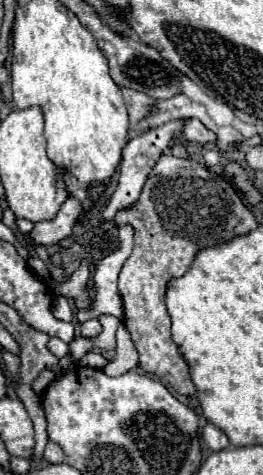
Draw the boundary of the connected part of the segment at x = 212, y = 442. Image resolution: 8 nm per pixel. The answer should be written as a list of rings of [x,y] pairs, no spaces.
[[[206,423],[206,425],[204,425],[202,437],[204,437],[204,443],[206,443],[212,451],[222,451],[222,449],[230,447],[230,439],[226,437],[226,433],[220,431],[218,427],[214,427],[212,423]]]

